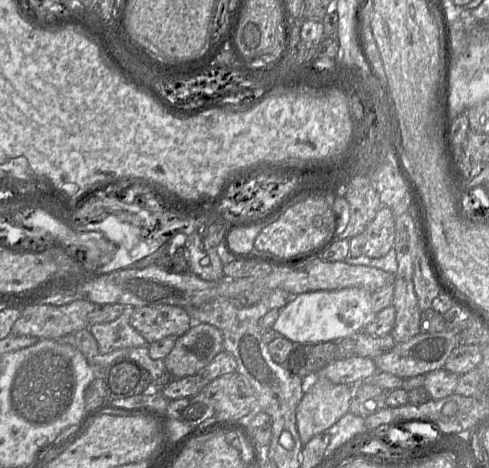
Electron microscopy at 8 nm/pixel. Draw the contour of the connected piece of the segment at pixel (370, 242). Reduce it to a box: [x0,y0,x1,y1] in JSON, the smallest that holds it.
[364,205,395,258]

